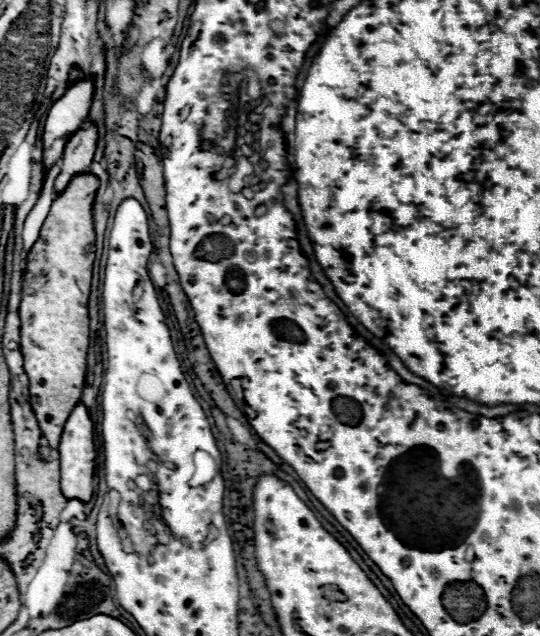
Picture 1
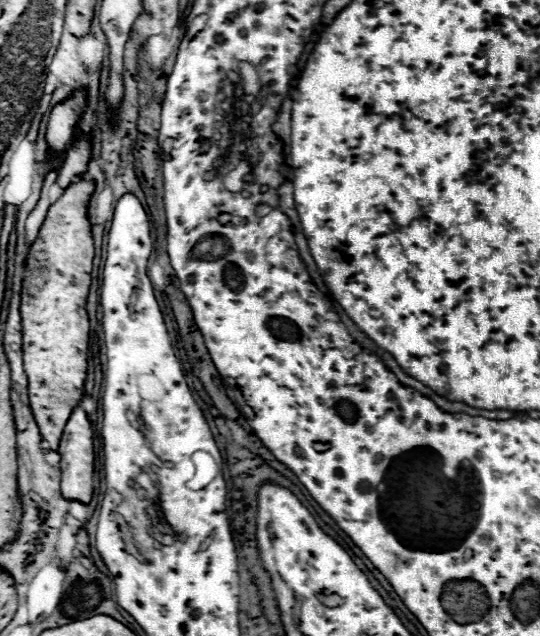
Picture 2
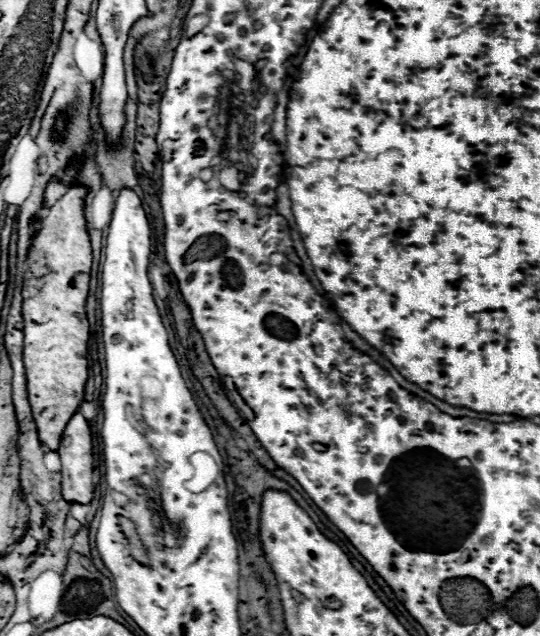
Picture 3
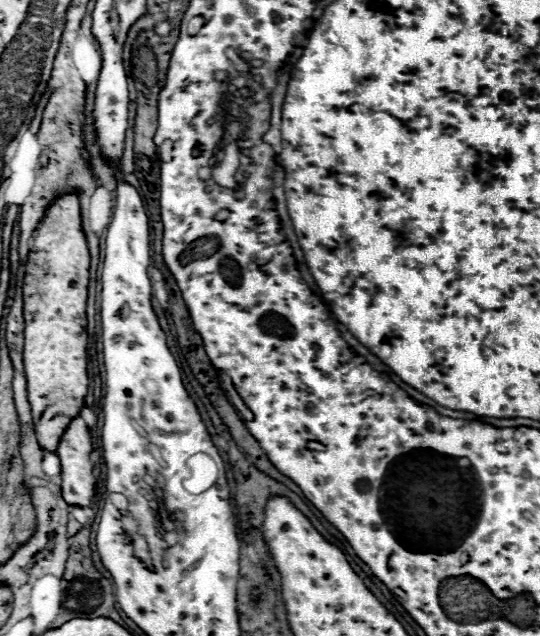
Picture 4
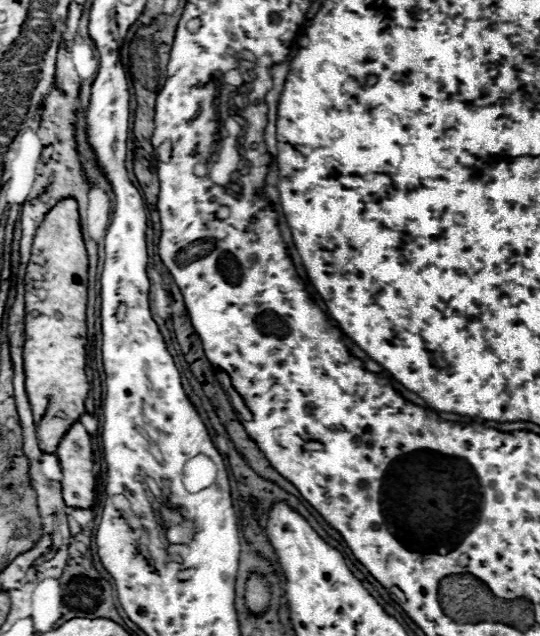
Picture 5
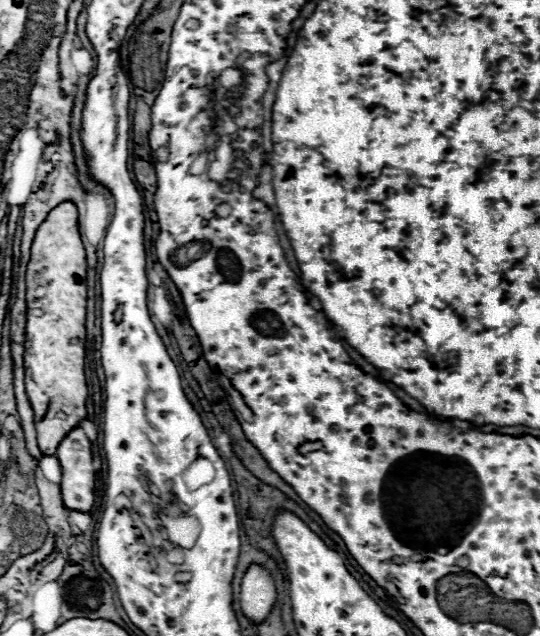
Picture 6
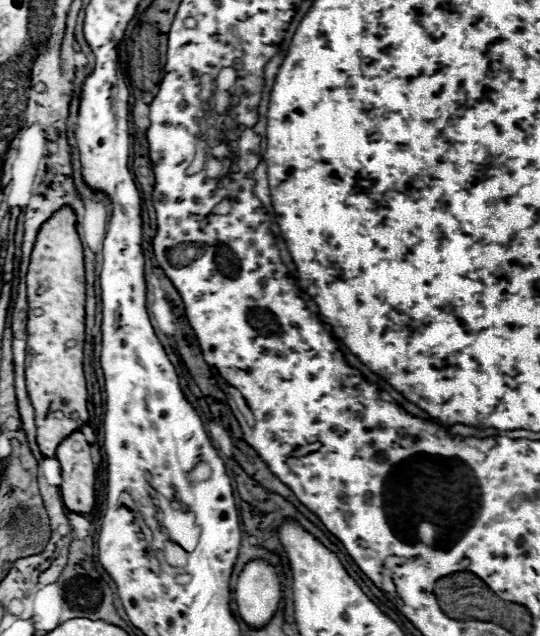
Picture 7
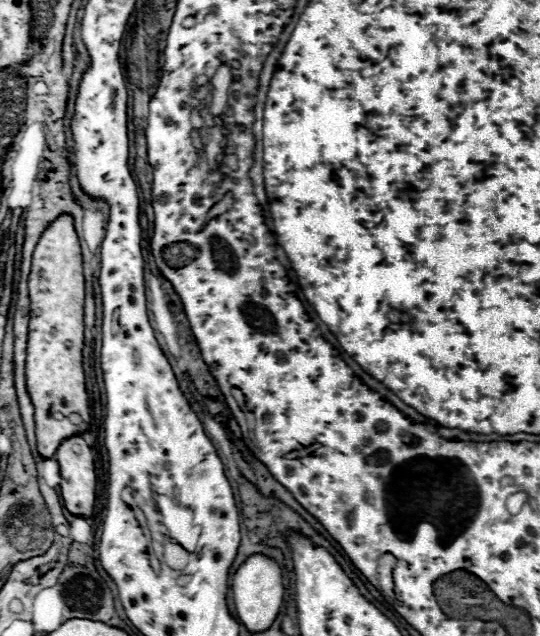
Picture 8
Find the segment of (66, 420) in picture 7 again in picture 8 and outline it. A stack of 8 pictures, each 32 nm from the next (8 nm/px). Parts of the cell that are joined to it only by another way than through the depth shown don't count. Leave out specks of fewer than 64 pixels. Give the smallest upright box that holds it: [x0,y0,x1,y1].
[26,216,90,458]

